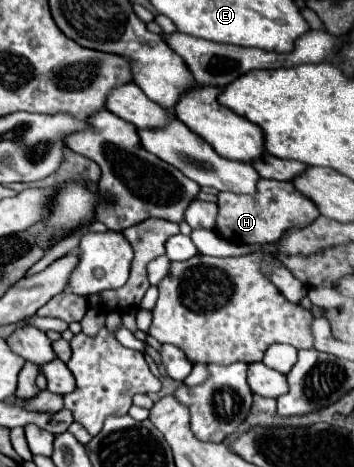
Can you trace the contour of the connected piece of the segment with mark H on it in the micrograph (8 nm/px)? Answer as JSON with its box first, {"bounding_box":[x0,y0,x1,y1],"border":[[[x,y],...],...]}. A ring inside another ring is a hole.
{"bounding_box":[215,179,319,245],"border":[[[259,179],[255,195],[219,193],[217,199],[219,213],[215,221],[215,233],[221,239],[239,245],[267,245],[279,241],[289,229],[301,229],[319,217],[319,209],[315,209],[315,205],[305,195],[299,195],[291,183],[269,179]]]}

